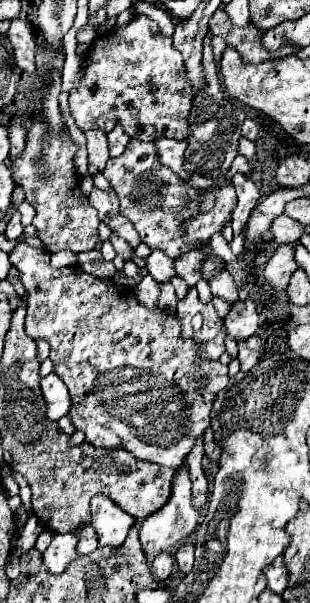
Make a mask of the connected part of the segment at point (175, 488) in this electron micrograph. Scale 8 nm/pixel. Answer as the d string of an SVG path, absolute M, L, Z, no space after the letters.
M184 460L184 464L178 466L178 470L176 470L176 474L172 478L172 494L170 494L168 502L158 512L150 514L142 522L142 528L140 528L140 544L142 544L144 552L150 558L154 558L162 550L170 550L174 546L184 544L192 536L192 532L196 530L200 518L202 518L202 512L192 502L192 482L190 482L190 472L188 472L188 466L186 466L186 460Z

